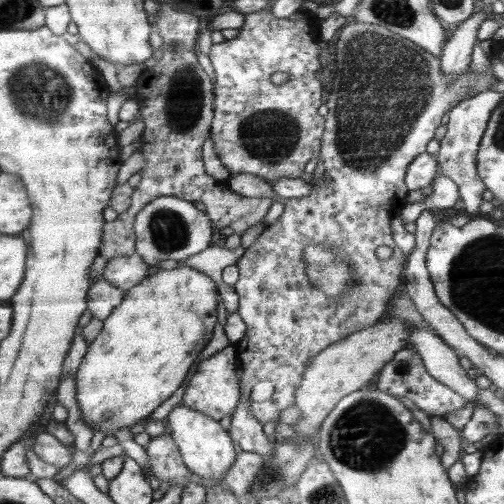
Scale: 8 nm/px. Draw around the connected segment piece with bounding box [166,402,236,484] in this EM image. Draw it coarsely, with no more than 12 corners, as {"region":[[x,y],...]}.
{"region":[[180,402],[166,423],[183,461],[223,483],[236,461],[216,419]]}

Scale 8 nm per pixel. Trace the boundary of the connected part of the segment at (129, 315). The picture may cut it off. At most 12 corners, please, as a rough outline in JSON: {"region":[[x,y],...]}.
{"region":[[156,269],[75,374],[114,435],[178,390],[216,328],[216,281]]}

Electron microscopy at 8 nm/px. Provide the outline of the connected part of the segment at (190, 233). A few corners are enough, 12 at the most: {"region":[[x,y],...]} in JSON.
{"region":[[158,197],[135,220],[135,252],[151,267],[210,246],[193,203]]}

